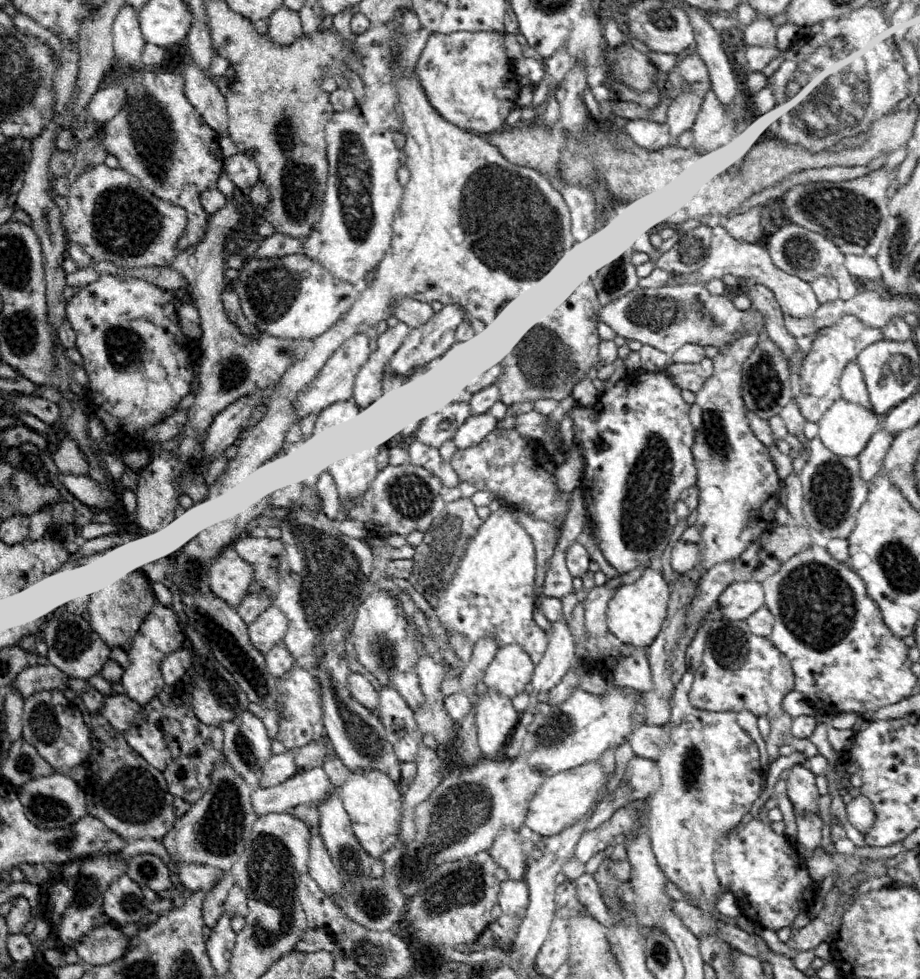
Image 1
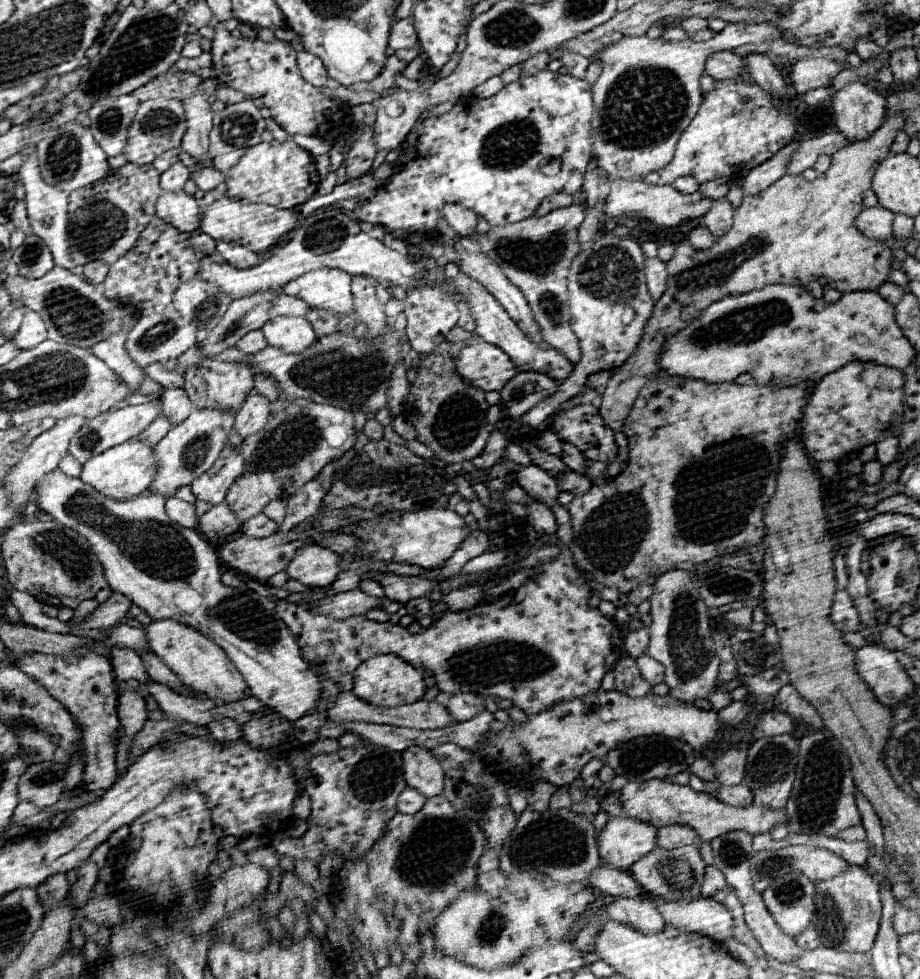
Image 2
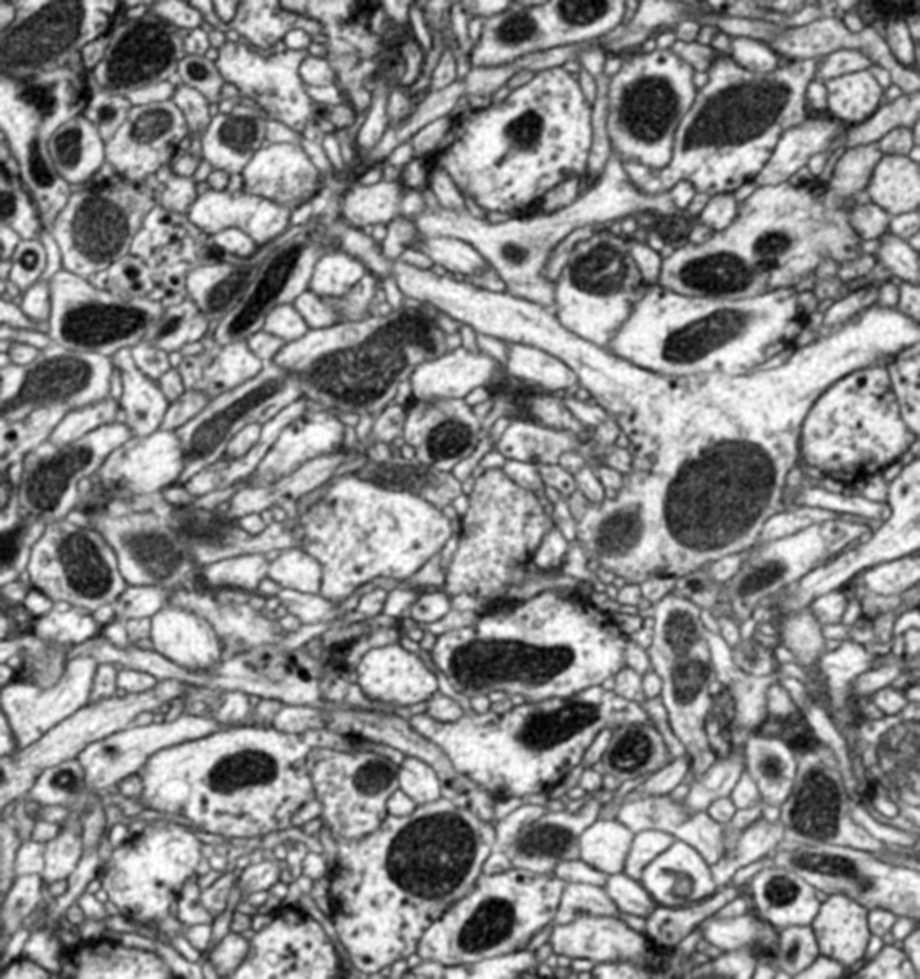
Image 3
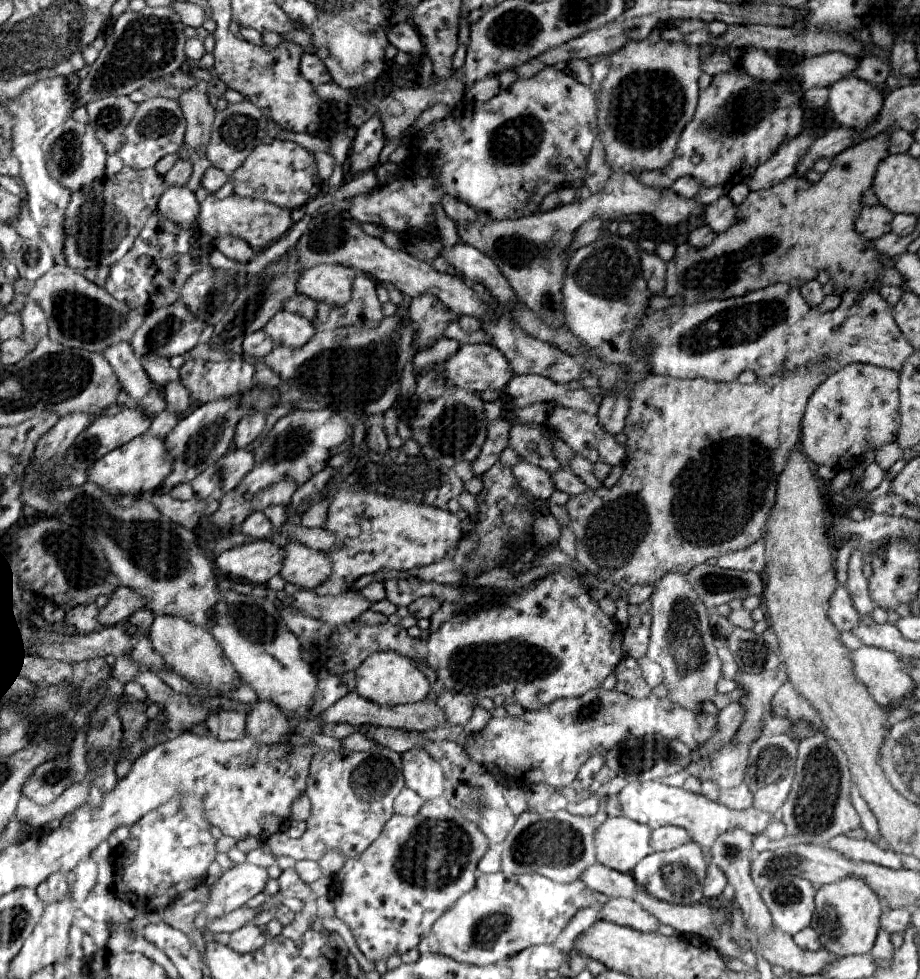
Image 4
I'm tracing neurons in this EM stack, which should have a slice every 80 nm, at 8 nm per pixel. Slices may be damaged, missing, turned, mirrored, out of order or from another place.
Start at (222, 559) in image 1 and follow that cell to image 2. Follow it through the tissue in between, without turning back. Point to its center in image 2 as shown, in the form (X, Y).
(328, 289)

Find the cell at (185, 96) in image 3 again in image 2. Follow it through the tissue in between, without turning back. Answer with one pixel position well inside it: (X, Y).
(200, 115)

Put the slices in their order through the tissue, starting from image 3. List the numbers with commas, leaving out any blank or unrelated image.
3, 1, 4, 2

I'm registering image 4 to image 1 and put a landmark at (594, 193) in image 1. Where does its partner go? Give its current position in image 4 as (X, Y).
(767, 568)

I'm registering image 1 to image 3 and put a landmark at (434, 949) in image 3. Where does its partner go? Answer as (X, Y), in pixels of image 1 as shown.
(909, 624)

